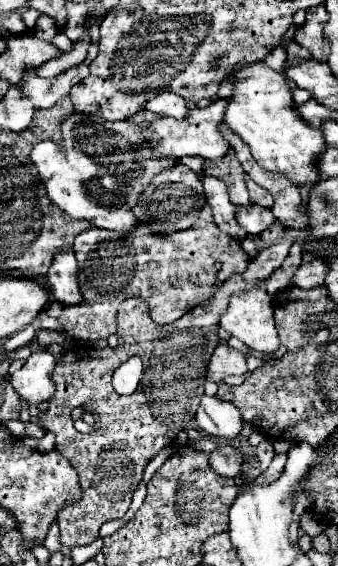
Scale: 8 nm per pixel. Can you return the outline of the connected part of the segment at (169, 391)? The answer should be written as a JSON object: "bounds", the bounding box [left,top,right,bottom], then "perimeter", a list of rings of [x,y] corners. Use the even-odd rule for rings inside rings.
{"bounds":[40,245,288,549],"perimeter":[[[278,245],[260,251],[258,257],[250,261],[248,269],[240,275],[232,275],[204,309],[198,305],[168,325],[156,325],[150,319],[146,301],[140,301],[138,297],[126,299],[116,311],[118,345],[114,349],[82,345],[68,349],[58,359],[52,373],[56,395],[50,399],[50,409],[40,415],[40,421],[46,431],[56,435],[56,451],[60,451],[80,475],[82,499],[64,507],[56,519],[64,547],[72,549],[76,545],[90,545],[98,537],[100,525],[126,515],[132,493],[136,491],[148,461],[168,447],[196,415],[198,403],[204,395],[208,361],[220,343],[220,315],[228,309],[228,299],[234,293],[258,287],[260,281],[268,279],[272,271],[282,265],[286,255],[288,249],[278,249]],[[132,355],[142,359],[144,377],[132,395],[122,397],[112,387],[112,373]],[[74,407],[84,407],[94,413],[100,421],[100,429],[90,433],[76,431],[70,417]]]}

